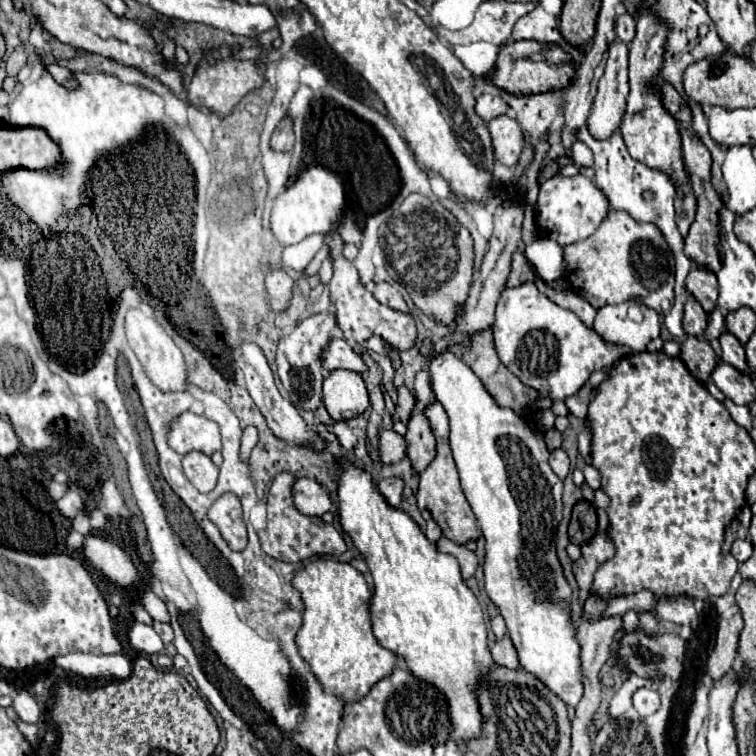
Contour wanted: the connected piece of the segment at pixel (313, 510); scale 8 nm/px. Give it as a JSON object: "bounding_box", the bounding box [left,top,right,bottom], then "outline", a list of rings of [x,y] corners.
{"bounding_box":[294,478,332,516],"outline":[[[298,478],[294,488],[294,504],[308,516],[322,516],[332,510],[332,498],[328,490],[310,478]]]}

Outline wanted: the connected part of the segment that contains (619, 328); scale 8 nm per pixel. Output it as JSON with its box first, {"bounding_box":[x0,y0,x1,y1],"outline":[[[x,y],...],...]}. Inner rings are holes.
{"bounding_box":[594,300,660,354],"outline":[[[632,300],[632,302],[600,308],[594,320],[594,330],[606,342],[628,346],[634,354],[638,354],[638,352],[646,352],[648,342],[660,336],[660,318],[658,318],[658,312]],[[634,304],[642,308],[640,322],[634,322],[628,318],[628,308]]]}

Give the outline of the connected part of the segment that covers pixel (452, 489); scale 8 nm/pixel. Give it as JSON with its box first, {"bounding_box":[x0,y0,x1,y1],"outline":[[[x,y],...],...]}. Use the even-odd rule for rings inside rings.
{"bounding_box":[416,404,478,544],"outline":[[[428,404],[424,408],[424,416],[430,422],[432,434],[436,438],[436,458],[428,464],[428,468],[420,474],[420,482],[418,482],[418,492],[416,492],[416,500],[418,500],[418,508],[420,510],[428,510],[432,514],[432,518],[436,520],[436,524],[442,528],[442,534],[446,538],[450,538],[456,544],[466,544],[468,540],[478,540],[478,524],[474,518],[474,512],[460,488],[460,480],[458,480],[458,472],[456,472],[456,464],[452,460],[452,452],[448,446],[448,416],[442,408],[442,404]]]}

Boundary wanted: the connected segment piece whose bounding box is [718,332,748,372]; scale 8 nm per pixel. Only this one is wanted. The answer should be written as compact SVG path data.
M724 332L718 340L720 340L720 348L722 348L722 360L732 364L734 368L746 372L748 366L746 366L746 360L744 360L744 348L736 340L736 336L732 336L730 332Z

